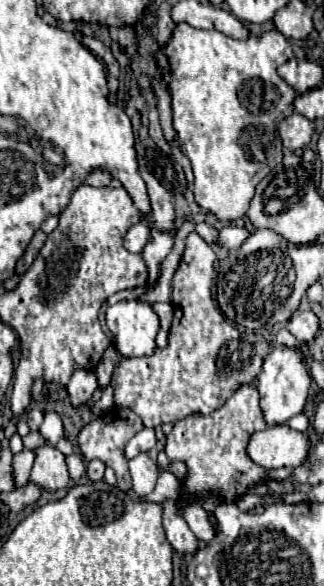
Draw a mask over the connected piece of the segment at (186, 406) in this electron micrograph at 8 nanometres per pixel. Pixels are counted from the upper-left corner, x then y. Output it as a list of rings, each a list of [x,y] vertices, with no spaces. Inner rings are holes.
[[[193,231],[187,237],[187,247],[179,269],[173,277],[171,303],[175,317],[169,329],[169,341],[165,349],[155,349],[149,357],[123,359],[115,377],[115,405],[133,409],[145,427],[157,427],[163,423],[175,423],[193,413],[211,413],[219,409],[241,385],[251,383],[263,363],[269,343],[263,335],[245,333],[233,327],[229,321],[209,321],[223,317],[215,307],[213,283],[215,283],[215,253]]]

